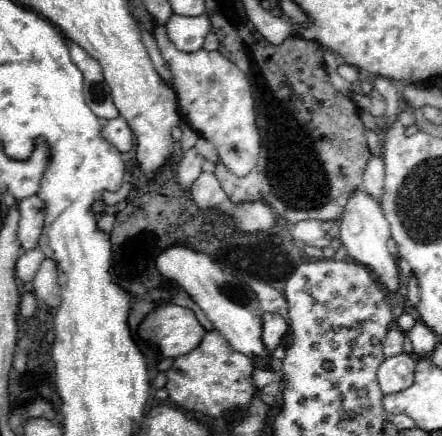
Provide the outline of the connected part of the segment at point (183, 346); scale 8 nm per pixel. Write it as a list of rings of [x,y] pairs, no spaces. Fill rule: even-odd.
[[[168,303],[154,309],[140,325],[140,337],[154,343],[164,357],[180,357],[196,349],[206,335],[192,309]]]

